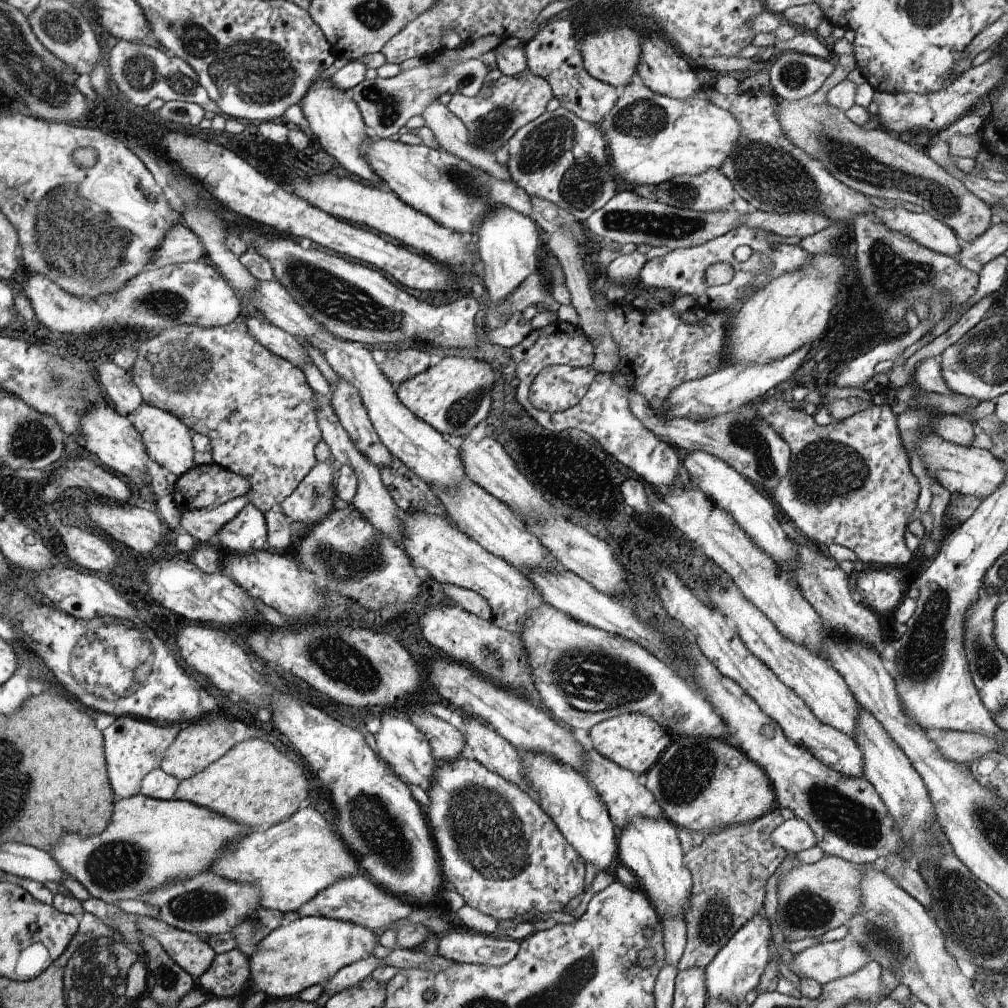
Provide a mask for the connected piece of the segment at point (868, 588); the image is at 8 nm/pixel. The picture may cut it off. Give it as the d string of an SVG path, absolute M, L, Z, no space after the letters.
M863 570L856 578L856 592L861 603L871 611L893 611L906 597L907 588L895 572L888 570Z

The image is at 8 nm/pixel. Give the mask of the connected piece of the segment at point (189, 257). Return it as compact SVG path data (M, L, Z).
M176 223L166 234L164 244L156 250L152 267L174 266L205 258L206 252L199 236L188 226Z

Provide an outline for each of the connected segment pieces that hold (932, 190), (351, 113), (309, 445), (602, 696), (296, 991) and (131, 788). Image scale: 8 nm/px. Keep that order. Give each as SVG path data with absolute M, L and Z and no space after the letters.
M853 55L837 56L835 69L825 83L809 97L789 101L778 96L777 114L783 133L812 155L847 187L868 196L920 204L925 212L953 228L962 241L971 243L995 222L992 209L964 183L952 177L926 151L916 150L880 126L874 129L855 125L844 111L827 101L827 92L856 68Z
M328 74L312 86L308 96L302 100L301 109L309 122L312 134L320 142L322 148L334 156L343 168L368 182L379 178L364 154L360 152L360 148L364 146L371 132L365 125L364 115L357 102L351 97L350 91L337 89L329 81Z
M244 319L214 328L180 325L162 331L146 342L138 341L137 361L128 372L135 385L144 393L144 399L177 415L190 430L208 436L213 446L213 462L250 481L250 494L242 495L242 498L230 499L230 502L210 510L198 509L181 513L182 528L196 542L206 544L207 540L218 534L245 508L244 504L252 503L263 512L278 506L319 463L314 448L322 435L313 387L309 385L300 367L295 367L289 360L280 358L259 343L248 330Z
M546 603L525 622L518 636L524 640L528 660L536 679L537 694L546 704L553 718L562 720L572 729L592 731L601 720L634 711L646 713L656 721L663 722L670 736L707 736L731 741L723 718L713 710L710 701L693 683L686 682L671 670L667 663L655 657L649 650L623 636L600 630L595 626L575 621L572 617Z
M321 916L300 917L289 924L282 925L262 939L257 946L257 951L249 956L252 986L246 995L260 991L265 992L267 1000L298 998L302 990L315 984L324 984L334 978L340 969L372 955L372 950L380 944L380 935L381 933L352 921Z
M122 715L106 728L106 762L110 762L110 782L114 782L118 798L125 799L141 792L141 782L154 769L160 768L181 728L181 724L160 725L132 715Z

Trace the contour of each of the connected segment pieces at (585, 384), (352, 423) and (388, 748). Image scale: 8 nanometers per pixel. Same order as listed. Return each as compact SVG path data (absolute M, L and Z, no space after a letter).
M550 365L536 375L530 400L540 410L559 413L576 406L589 392L592 380L600 373L594 367Z
M340 378L331 388L330 403L344 430L350 435L356 448L380 467L389 465L392 460L387 446L380 440L359 390L346 379Z
M388 710L380 712L381 728L372 737L375 748L378 749L378 754L381 754L383 759L398 773L400 778L405 778L406 782L420 786L425 792L432 785L434 778L434 760L432 756L433 750L426 742L426 734L423 731L418 732L417 725L406 716L401 717L396 711Z

